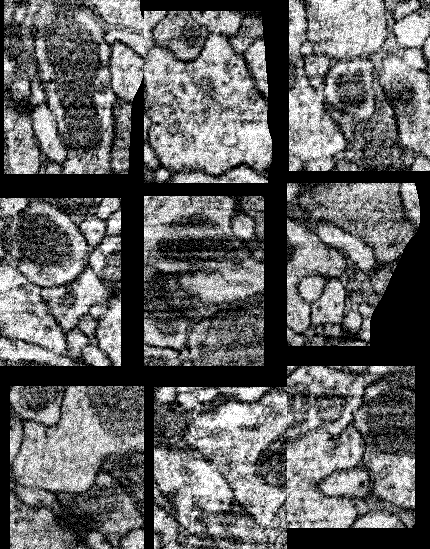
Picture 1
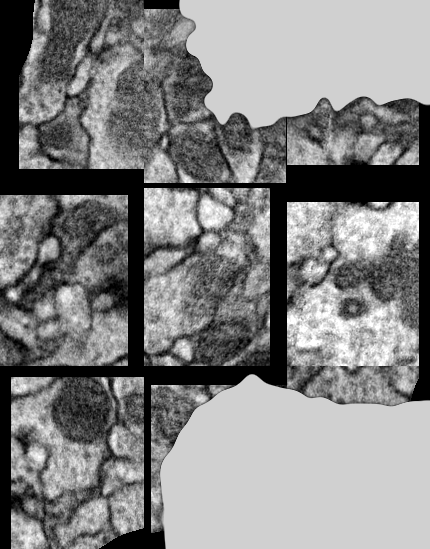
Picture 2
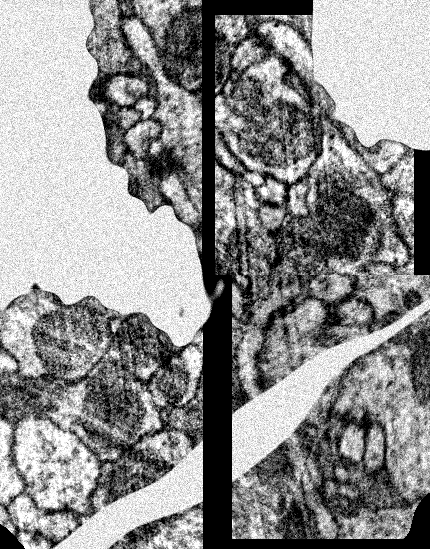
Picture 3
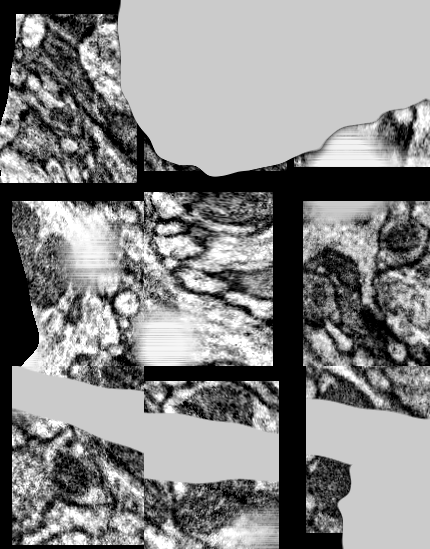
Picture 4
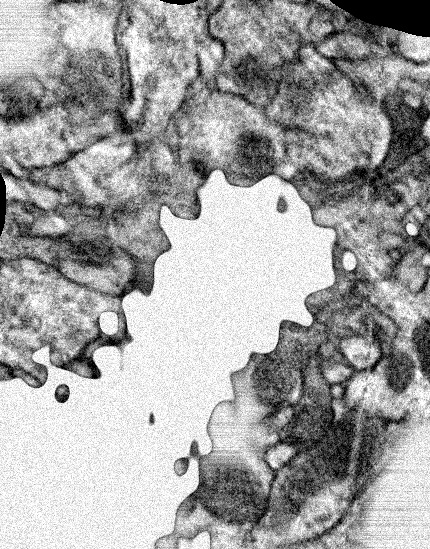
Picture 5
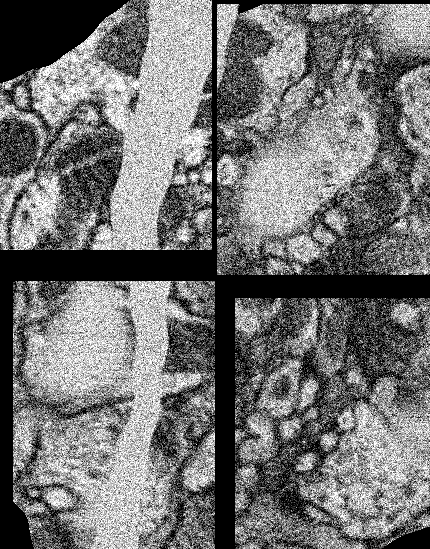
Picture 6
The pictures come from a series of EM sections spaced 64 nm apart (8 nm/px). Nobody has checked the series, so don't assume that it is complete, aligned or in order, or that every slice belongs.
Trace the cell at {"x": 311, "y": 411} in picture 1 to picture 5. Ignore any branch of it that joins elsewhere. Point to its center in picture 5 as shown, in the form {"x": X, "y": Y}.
{"x": 213, "y": 488}

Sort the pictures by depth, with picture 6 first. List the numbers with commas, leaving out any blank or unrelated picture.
6, 5, 4, 3, 2, 1

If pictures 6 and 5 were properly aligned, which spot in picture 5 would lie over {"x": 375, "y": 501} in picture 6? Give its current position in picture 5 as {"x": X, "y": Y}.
{"x": 18, "y": 327}

